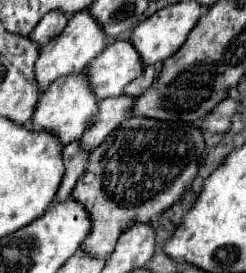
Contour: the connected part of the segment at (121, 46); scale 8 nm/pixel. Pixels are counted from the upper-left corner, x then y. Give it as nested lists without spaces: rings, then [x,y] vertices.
[[[113,41],[87,67],[93,93],[99,99],[125,95],[125,87],[143,71],[145,67],[141,67],[141,57],[131,41]]]

